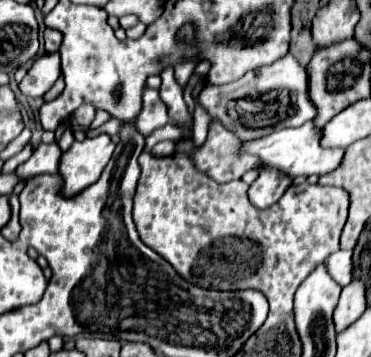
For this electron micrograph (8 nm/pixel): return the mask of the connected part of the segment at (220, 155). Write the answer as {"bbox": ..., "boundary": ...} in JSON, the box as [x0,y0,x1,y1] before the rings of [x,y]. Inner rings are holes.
{"bbox":[205,122,260,182],"boundary":[[[211,122],[205,142],[205,152],[209,150],[209,164],[205,164],[205,170],[209,170],[211,178],[217,182],[237,180],[260,163],[255,155],[239,154],[239,146],[241,140],[235,138],[235,134],[229,134],[221,122]]]}

